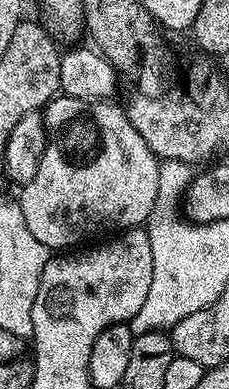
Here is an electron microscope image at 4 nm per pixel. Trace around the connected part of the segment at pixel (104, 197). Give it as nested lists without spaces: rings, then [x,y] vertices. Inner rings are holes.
[[[56,95],[42,106],[47,141],[43,144],[43,154],[36,165],[33,179],[22,186],[20,193],[23,194],[18,194],[17,200],[21,215],[25,215],[25,227],[29,227],[37,243],[45,243],[48,250],[67,251],[78,246],[75,244],[86,237],[142,226],[154,211],[160,158],[147,146],[145,139],[141,139],[127,117],[124,106],[115,103],[111,99],[86,101]]]

